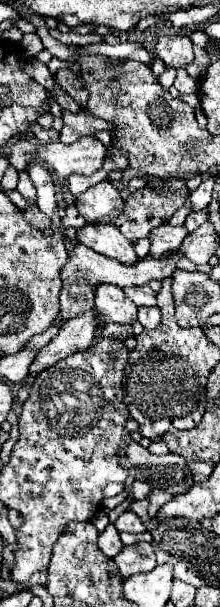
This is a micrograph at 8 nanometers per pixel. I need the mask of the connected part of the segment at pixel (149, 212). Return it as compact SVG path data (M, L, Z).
M149 178L149 184L141 190L135 190L123 206L123 212L119 218L115 220L101 220L103 224L113 224L115 228L119 228L119 232L129 238L131 242L139 240L139 238L147 238L149 232L153 228L157 228L159 224L163 224L165 220L169 220L185 202L189 196L189 188L185 186L185 180L159 180L159 178Z

